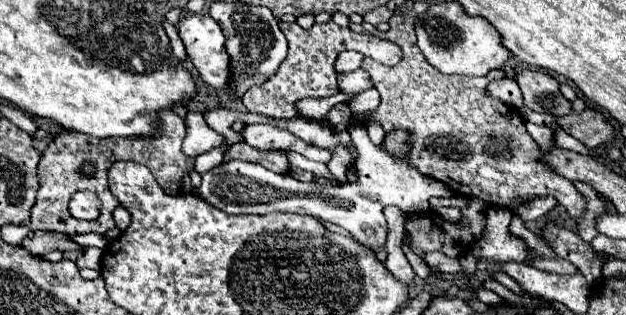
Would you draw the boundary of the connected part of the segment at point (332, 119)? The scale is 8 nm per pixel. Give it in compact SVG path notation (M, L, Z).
M346 103L335 105L327 114L326 119L329 128L333 133L339 133L345 130L352 120L352 112Z

